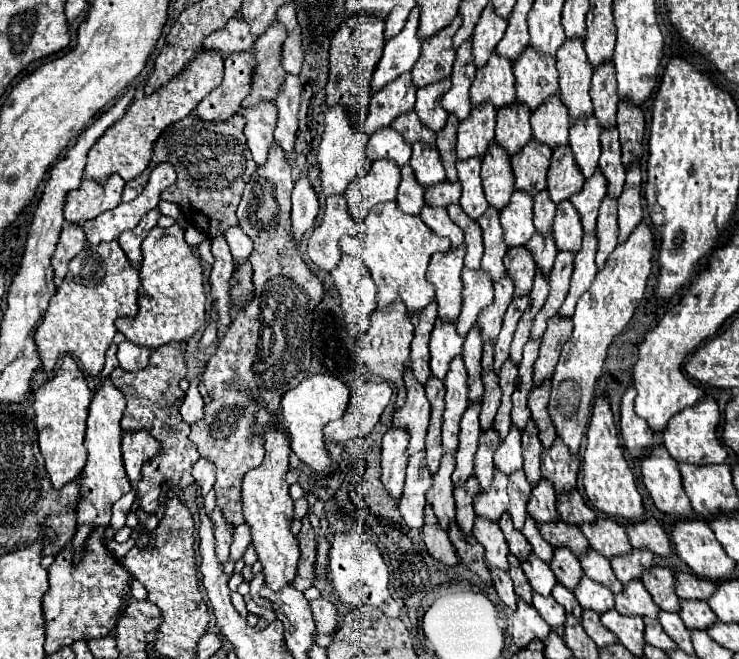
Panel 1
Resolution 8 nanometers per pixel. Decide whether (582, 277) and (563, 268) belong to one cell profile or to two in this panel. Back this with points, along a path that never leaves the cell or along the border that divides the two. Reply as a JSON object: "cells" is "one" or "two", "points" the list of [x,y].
{"cells":"two","points":[[558,314],[569,292],[576,254]]}

